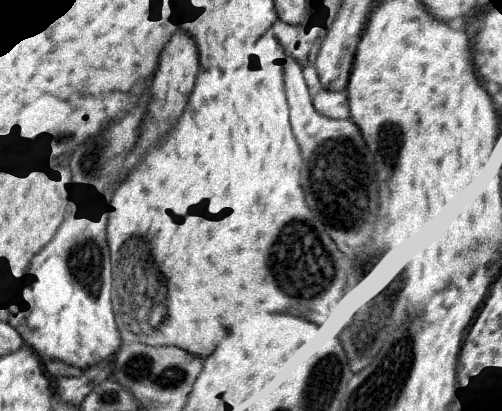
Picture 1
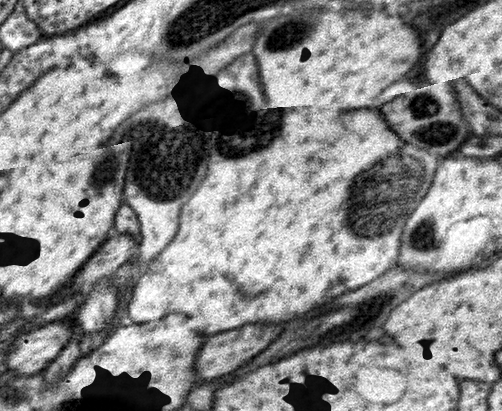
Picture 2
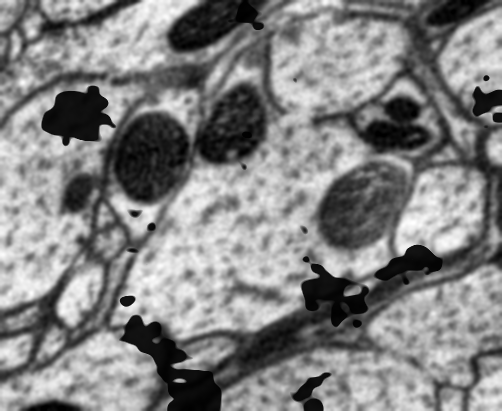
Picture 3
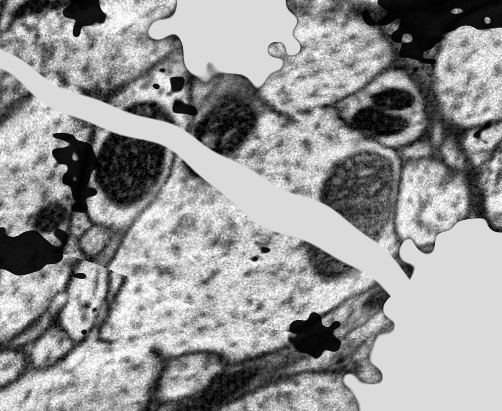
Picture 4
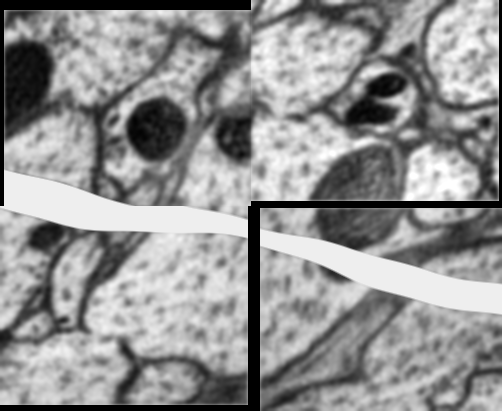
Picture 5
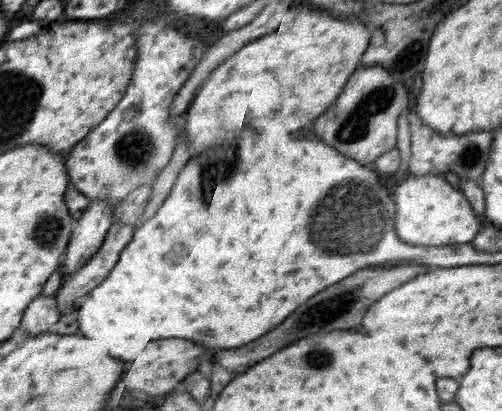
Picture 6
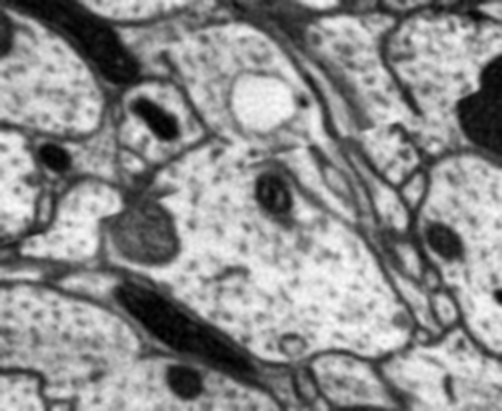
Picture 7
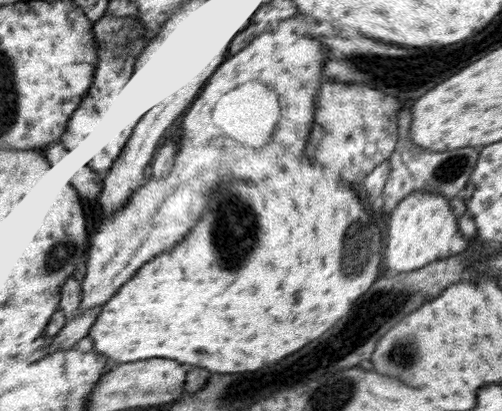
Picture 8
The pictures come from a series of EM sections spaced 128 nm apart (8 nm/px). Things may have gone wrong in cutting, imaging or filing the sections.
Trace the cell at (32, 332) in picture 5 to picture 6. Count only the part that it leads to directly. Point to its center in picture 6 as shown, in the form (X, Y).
(42, 316)

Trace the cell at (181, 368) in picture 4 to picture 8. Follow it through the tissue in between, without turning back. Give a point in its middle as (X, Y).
(152, 382)

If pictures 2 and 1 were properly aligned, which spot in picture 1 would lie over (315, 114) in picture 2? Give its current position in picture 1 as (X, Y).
(256, 301)

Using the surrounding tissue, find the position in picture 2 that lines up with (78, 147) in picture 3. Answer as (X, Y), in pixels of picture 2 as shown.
(62, 150)

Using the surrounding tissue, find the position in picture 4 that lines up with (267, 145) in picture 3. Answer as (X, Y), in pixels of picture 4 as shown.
(265, 129)

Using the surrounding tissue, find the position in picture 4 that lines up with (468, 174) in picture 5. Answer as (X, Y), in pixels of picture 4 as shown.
(451, 202)

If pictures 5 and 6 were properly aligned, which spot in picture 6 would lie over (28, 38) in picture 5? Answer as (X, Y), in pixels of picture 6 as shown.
(15, 75)

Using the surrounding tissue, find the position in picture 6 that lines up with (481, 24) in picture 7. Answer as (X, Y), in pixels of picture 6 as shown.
(43, 38)

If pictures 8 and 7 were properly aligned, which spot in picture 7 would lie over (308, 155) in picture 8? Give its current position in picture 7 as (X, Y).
(215, 141)

